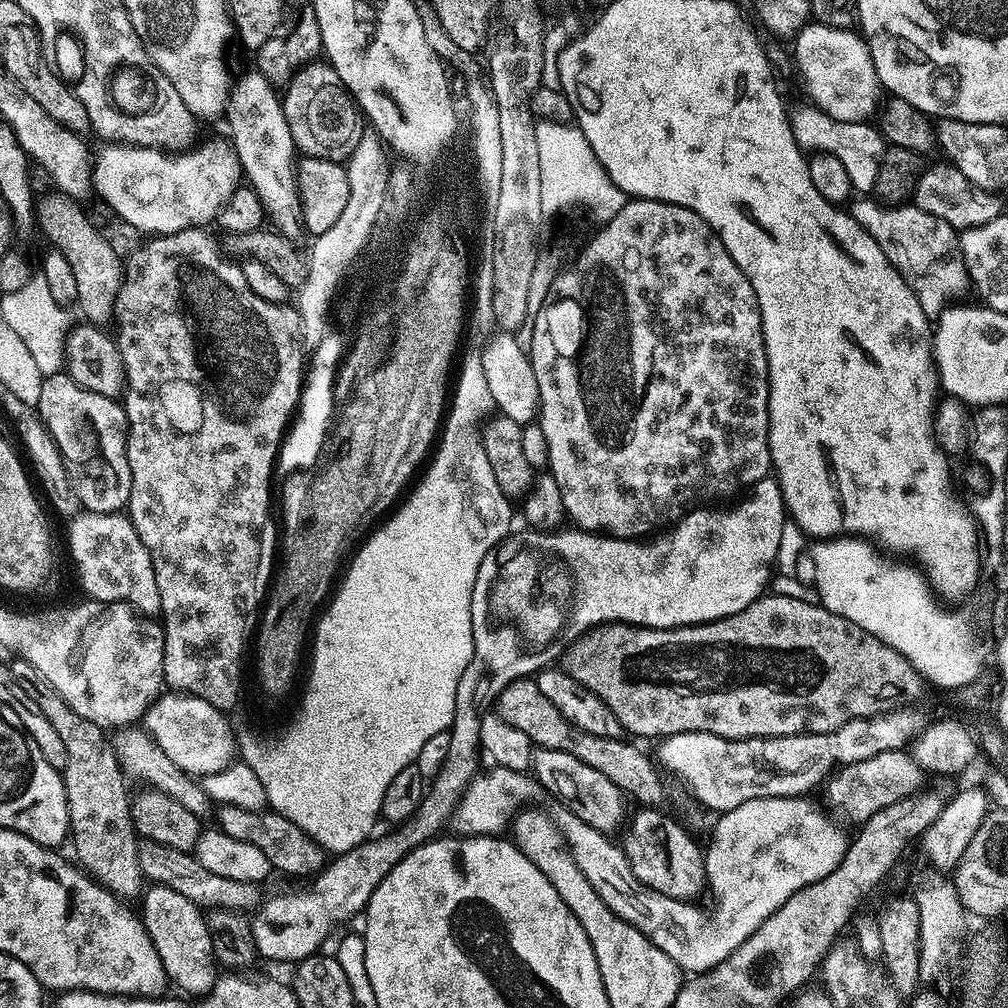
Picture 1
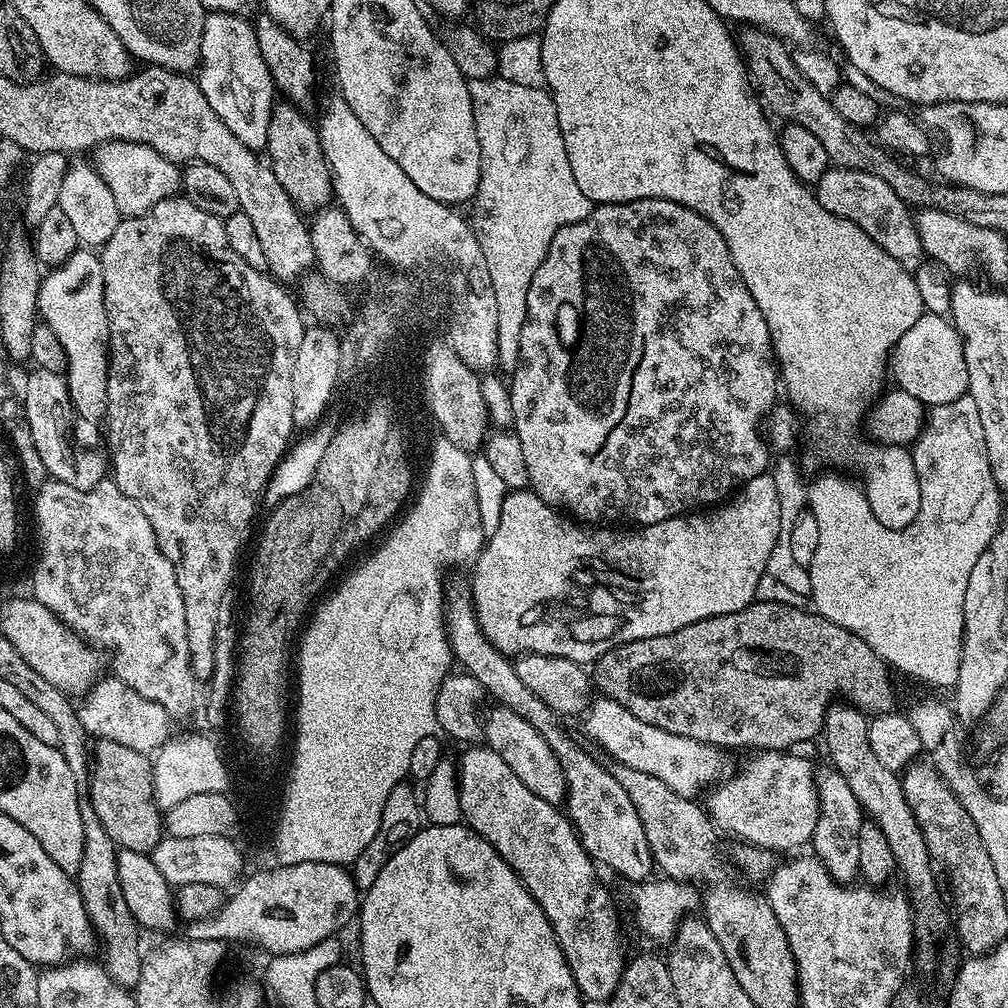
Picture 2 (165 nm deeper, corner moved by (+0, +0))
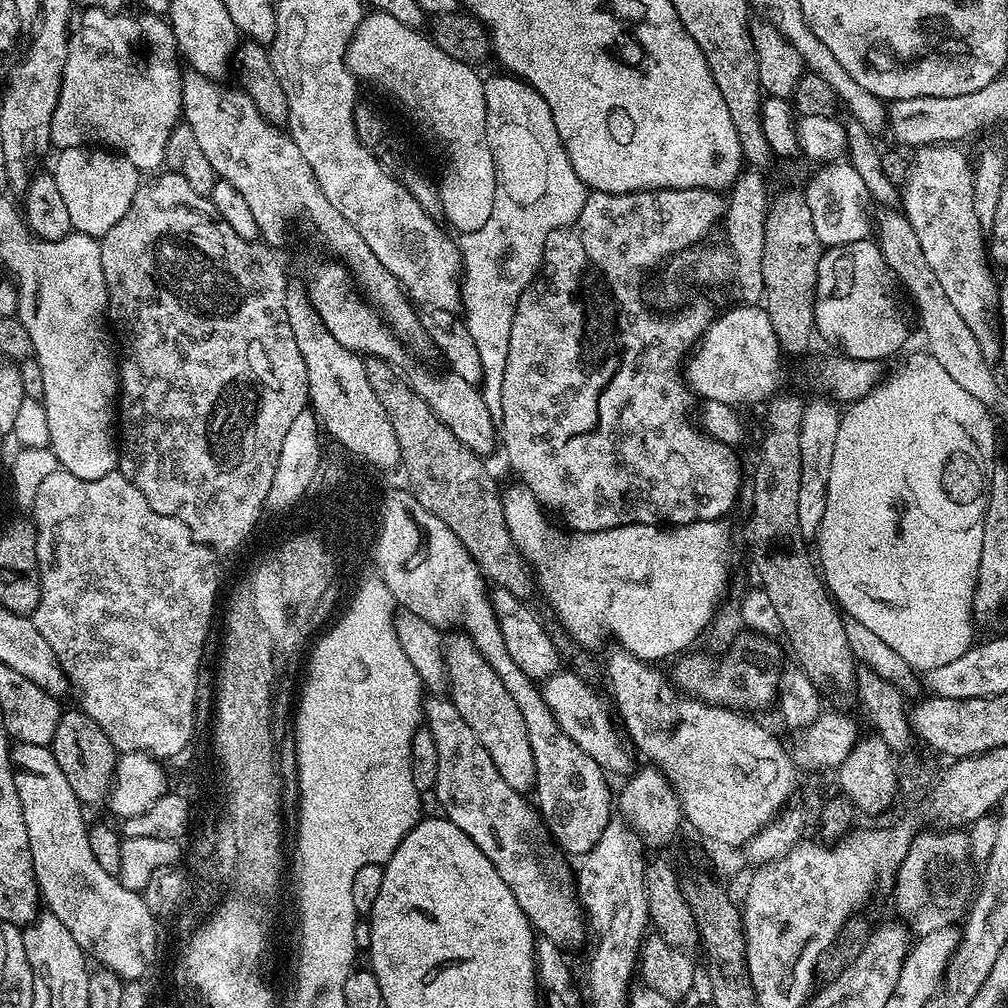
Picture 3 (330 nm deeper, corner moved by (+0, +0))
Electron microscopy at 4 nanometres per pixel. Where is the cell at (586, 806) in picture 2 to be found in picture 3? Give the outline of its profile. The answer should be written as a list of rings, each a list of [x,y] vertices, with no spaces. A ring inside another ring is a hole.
[[[432,514],[424,516],[424,524],[428,524],[428,536],[432,536],[432,540],[424,540],[428,543],[428,556],[424,556],[424,564],[420,564],[420,568],[411,568],[412,572],[404,572],[404,576],[400,576],[400,572],[392,572],[392,588],[396,588],[396,594],[392,599],[401,609],[413,612],[435,628],[448,630],[458,625],[459,631],[472,639],[472,645],[476,647],[478,654],[482,654],[482,658],[486,658],[486,662],[494,666],[494,672],[498,674],[498,678],[502,678],[502,686],[506,686],[510,698],[518,702],[522,722],[526,722],[526,734],[530,738],[530,750],[536,771],[534,804],[538,809],[538,815],[550,836],[565,848],[563,851],[569,857],[584,855],[602,837],[608,821],[614,816],[614,792],[608,789],[609,777],[600,764],[594,762],[594,758],[590,758],[590,754],[586,754],[586,750],[582,750],[582,746],[578,746],[578,742],[574,742],[574,738],[570,738],[570,734],[566,734],[562,726],[558,726],[550,706],[546,704],[541,685],[526,674],[522,674],[518,662],[510,658],[510,650],[506,650],[506,638],[502,638],[498,618],[492,609],[489,581],[482,575],[478,562],[466,550],[458,534],[454,534],[454,530],[450,530],[450,526],[442,522],[442,518],[432,520]]]

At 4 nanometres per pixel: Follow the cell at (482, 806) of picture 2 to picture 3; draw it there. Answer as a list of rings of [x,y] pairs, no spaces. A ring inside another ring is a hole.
[[[436,694],[425,699],[422,713],[423,723],[434,734],[434,746],[438,746],[438,778],[434,789],[434,797],[440,803],[440,808],[445,817],[462,830],[494,862],[494,870],[510,886],[510,894],[522,906],[526,918],[531,922],[533,929],[543,939],[554,942],[562,950],[568,947],[578,947],[586,938],[586,917],[578,899],[577,885],[574,883],[574,872],[566,863],[563,855],[555,856],[552,852],[543,852],[535,843],[546,836],[546,829],[538,815],[537,809],[530,803],[527,795],[510,790],[509,784],[502,779],[502,774],[494,766],[490,754],[486,754],[486,746],[476,740],[474,730],[466,726],[466,718],[458,714],[451,699]]]

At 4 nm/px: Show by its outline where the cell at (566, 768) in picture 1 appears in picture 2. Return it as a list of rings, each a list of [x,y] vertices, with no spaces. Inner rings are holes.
[[[507,706],[494,707],[496,708],[490,709],[483,717],[483,737],[487,747],[502,754],[506,766],[510,766],[510,770],[514,770],[514,774],[518,774],[524,785],[538,794],[538,798],[559,805],[566,796],[564,767],[560,764],[560,759],[556,757],[554,750],[550,750],[542,733],[521,712]]]

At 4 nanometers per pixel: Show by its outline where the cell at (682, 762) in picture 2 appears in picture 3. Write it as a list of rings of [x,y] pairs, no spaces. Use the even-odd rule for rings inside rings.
[[[571,670],[555,672],[542,684],[546,704],[550,706],[558,726],[562,726],[562,730],[566,734],[570,734],[570,738],[574,738],[574,742],[578,742],[578,746],[582,746],[582,750],[586,750],[586,754],[590,754],[590,758],[594,758],[594,762],[598,762],[605,773],[631,773],[634,768],[634,765],[632,766],[633,753],[630,751],[617,721],[613,719],[613,709],[610,707],[609,701],[607,699],[604,701],[592,688],[595,687],[589,681],[577,676]]]

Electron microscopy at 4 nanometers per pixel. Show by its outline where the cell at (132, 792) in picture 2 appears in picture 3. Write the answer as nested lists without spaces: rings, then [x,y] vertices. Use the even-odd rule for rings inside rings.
[[[65,709],[61,713],[50,747],[81,805],[103,803],[109,797],[114,784],[118,753],[106,732],[83,709]]]

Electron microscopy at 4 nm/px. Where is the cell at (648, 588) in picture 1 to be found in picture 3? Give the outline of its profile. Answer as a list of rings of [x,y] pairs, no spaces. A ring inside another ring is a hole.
[[[513,482],[502,492],[504,502],[504,513],[506,514],[506,526],[510,530],[510,536],[518,546],[518,550],[528,561],[534,573],[534,584],[544,595],[546,603],[552,607],[554,615],[560,619],[559,627],[567,632],[581,648],[596,650],[596,647],[603,642],[607,636],[613,636],[615,643],[624,648],[629,654],[636,656],[640,660],[647,662],[659,662],[667,656],[675,657],[677,654],[684,654],[693,647],[692,643],[705,634],[706,629],[713,623],[713,617],[716,615],[722,602],[720,599],[724,596],[724,591],[728,588],[728,567],[732,564],[732,532],[724,525],[723,519],[719,520],[695,520],[692,524],[677,524],[675,526],[661,526],[658,524],[627,524],[617,528],[607,528],[601,532],[576,532],[567,536],[564,532],[559,532],[554,525],[548,521],[549,513],[543,504],[537,500],[536,495],[532,493],[526,485]]]

